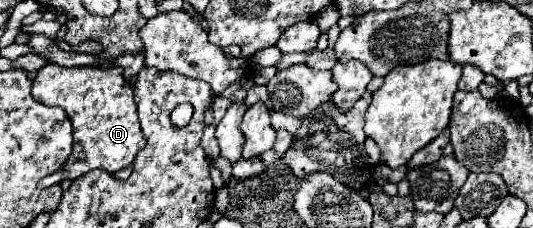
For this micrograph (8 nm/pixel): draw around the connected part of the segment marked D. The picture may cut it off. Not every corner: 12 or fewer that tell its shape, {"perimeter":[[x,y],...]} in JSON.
{"perimeter":[[47,64],[33,98],[61,106],[73,152],[39,184],[103,168],[145,148],[119,68]]}

